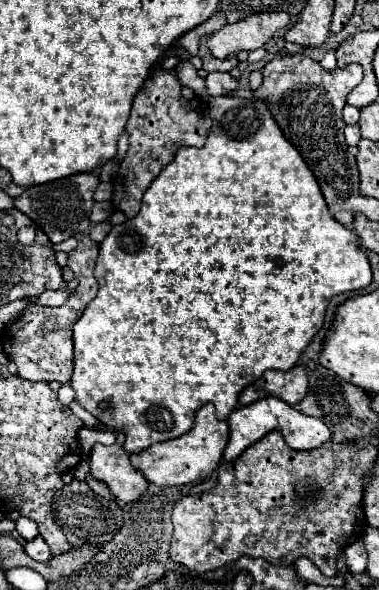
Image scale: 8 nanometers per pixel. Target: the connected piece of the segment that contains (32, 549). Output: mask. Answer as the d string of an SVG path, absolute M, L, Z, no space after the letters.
M38 535L36 539L32 539L32 541L28 541L26 545L24 545L24 551L32 557L32 559L36 559L36 561L50 561L52 559L52 553L50 553L50 547L48 547L48 543Z

